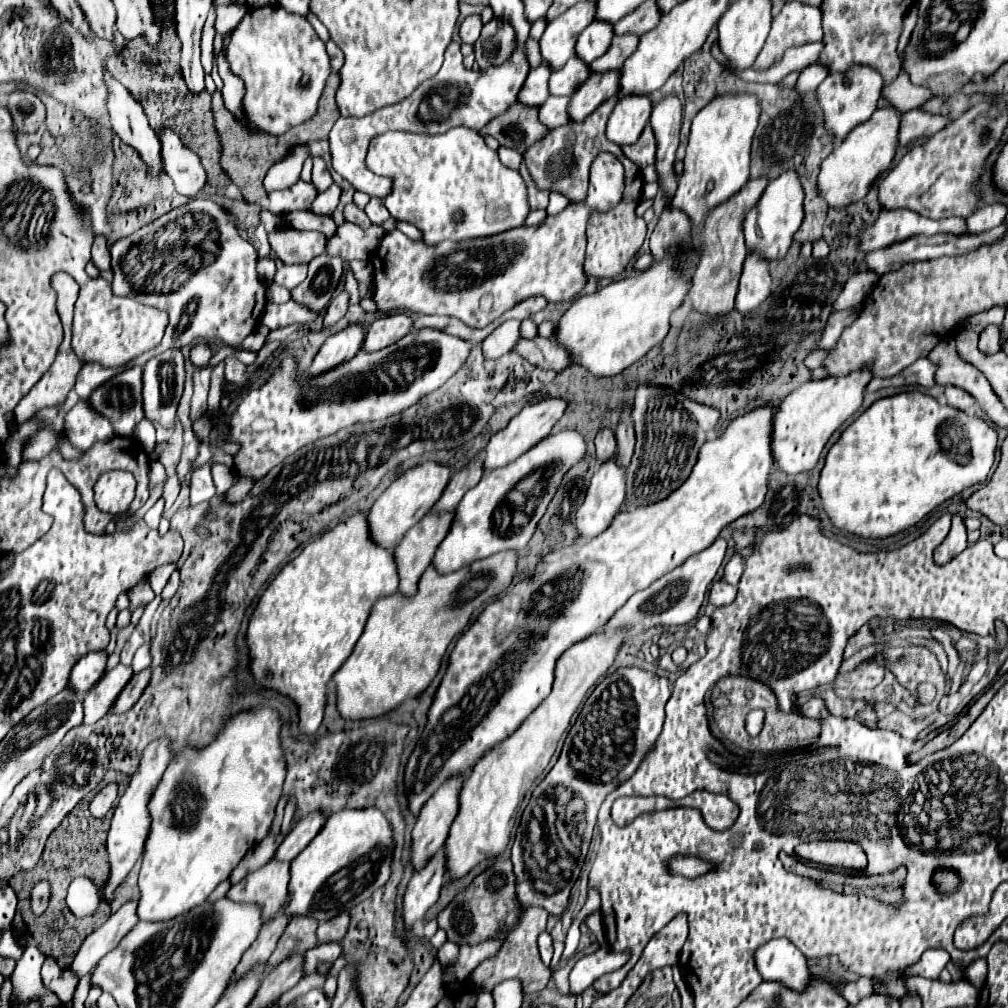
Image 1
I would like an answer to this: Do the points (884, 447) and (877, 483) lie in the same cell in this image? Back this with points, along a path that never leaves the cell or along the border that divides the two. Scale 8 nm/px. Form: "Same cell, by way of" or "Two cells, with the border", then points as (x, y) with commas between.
Same cell, by way of (869, 465)

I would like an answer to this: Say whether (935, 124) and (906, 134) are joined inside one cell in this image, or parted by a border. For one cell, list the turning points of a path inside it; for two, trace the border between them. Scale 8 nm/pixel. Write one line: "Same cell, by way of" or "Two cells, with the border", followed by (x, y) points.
Same cell, by way of (920, 128)

